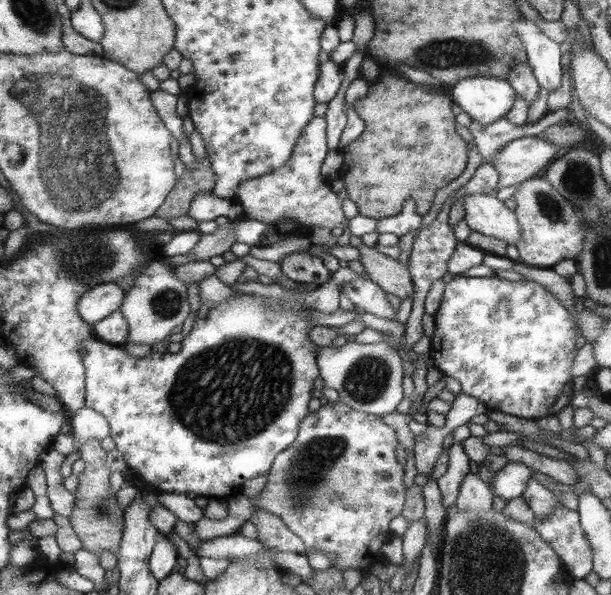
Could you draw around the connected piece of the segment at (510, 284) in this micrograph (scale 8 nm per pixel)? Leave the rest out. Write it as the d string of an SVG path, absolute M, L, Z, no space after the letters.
M456 276L449 283L443 286L439 307L434 313L434 330L430 335L431 349L429 357L433 361L433 366L441 371L443 375L448 375L459 381L460 392L474 397L487 407L487 410L500 411L507 415L514 415L528 420L536 420L545 416L555 416L559 409L563 409L569 399L571 399L571 368L574 365L574 357L577 355L576 323L572 316L575 313L565 309L547 289L540 284L528 280L509 281L508 279L491 277L464 277Z

